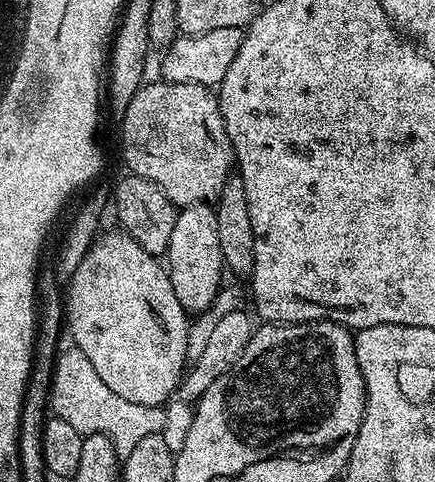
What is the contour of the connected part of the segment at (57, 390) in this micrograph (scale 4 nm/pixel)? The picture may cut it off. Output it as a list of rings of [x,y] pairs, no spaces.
[[[73,347],[63,348],[54,359],[54,376],[50,378],[50,400],[48,409],[51,414],[64,423],[76,427],[83,435],[87,433],[105,433],[112,439],[112,447],[116,447],[119,458],[125,459],[140,439],[156,436],[163,432],[166,425],[166,409],[161,405],[145,405],[144,403],[128,403],[128,399],[120,399],[116,391],[111,389],[96,375],[92,363],[88,363],[88,355]]]

